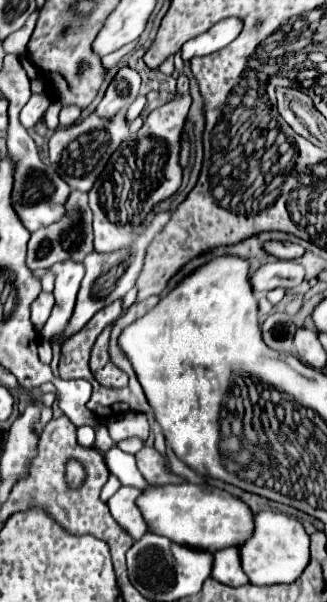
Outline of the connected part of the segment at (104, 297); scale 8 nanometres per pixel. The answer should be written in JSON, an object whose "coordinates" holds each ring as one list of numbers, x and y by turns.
{"coordinates":[[159,212,155,214,155,218,151,220,151,224,125,248,117,250,117,252,109,252,109,254,99,254,99,252,93,252,85,258,85,278,81,282,81,290,79,290,79,296,77,296,77,306,75,306,75,312,67,324,67,330,65,330,65,336,57,338,59,342,63,342,65,338,69,338,71,334,79,332,101,308,113,304,115,300,121,300,133,286,135,286,135,280,141,272,141,266,143,266,143,258,145,258,145,250,149,246,149,242,153,240,153,236,165,226,165,222,169,222,169,214,171,212]]}

